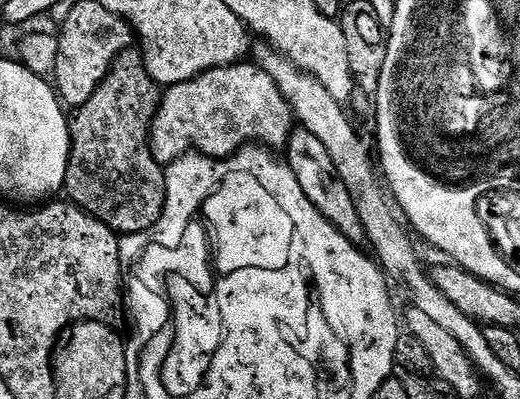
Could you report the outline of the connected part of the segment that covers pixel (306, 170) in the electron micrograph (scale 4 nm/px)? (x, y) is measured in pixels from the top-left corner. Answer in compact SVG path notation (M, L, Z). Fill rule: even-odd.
M304 128L294 129L293 135L289 138L287 147L287 161L291 172L295 172L295 180L299 180L299 188L315 204L315 208L335 227L347 240L361 244L365 242L365 229L359 220L359 212L355 212L355 204L351 200L351 192L347 192L347 184L339 180L335 164L331 164L331 155L327 153L327 148L323 148L323 143L319 141L319 136L315 136Z

